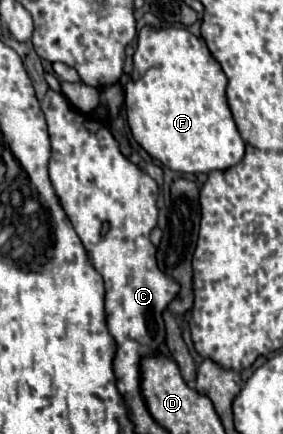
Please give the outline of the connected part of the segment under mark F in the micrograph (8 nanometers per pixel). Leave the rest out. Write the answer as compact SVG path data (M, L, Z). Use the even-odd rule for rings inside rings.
M144 26L134 52L134 72L124 86L127 124L136 142L164 166L184 174L212 172L238 164L244 156L244 140L234 128L234 118L226 100L226 74L210 54L206 42L186 28Z

